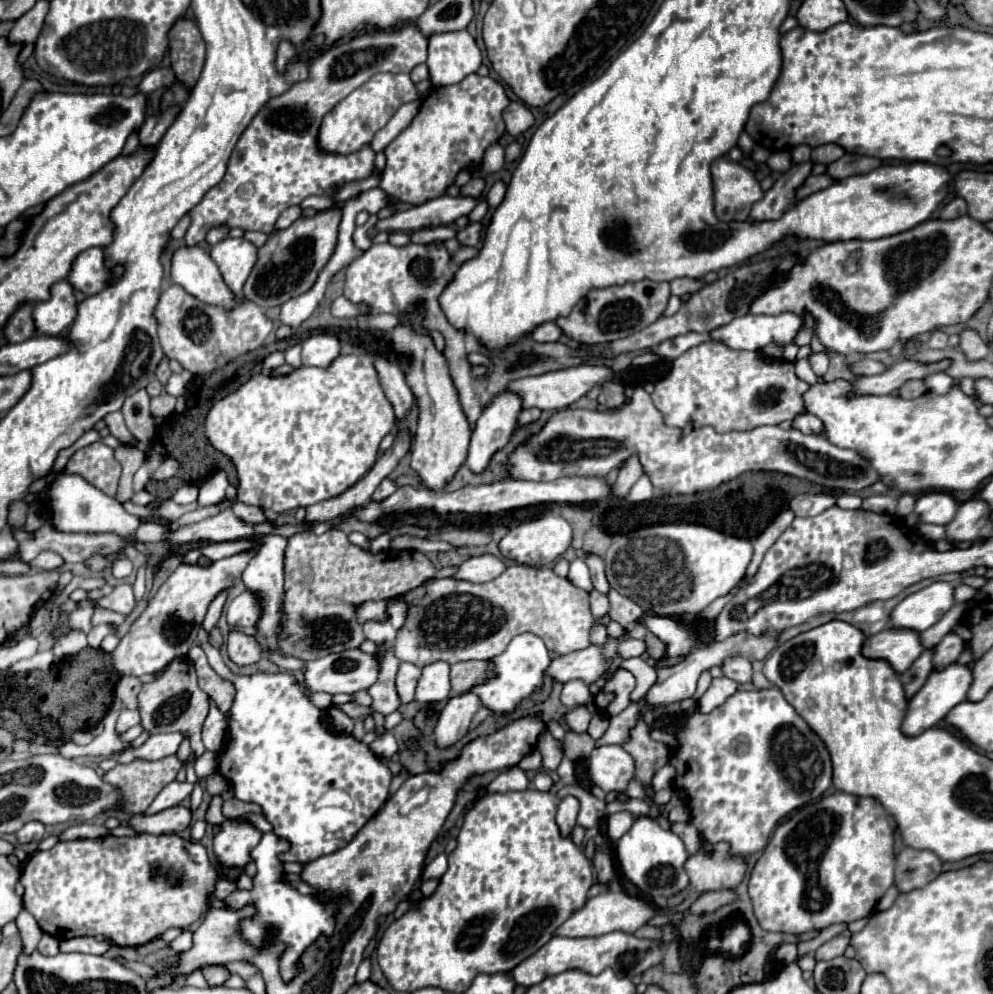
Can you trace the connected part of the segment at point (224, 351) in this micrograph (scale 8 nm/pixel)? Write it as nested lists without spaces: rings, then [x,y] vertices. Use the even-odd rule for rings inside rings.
[[[171,284],[161,292],[153,316],[157,320],[157,334],[165,356],[177,360],[193,374],[211,374],[237,356],[263,346],[263,340],[273,328],[265,312],[247,298],[237,300],[231,310],[225,310],[223,306],[201,302],[177,284]]]

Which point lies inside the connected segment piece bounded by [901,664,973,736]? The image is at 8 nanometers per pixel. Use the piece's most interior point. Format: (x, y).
(944, 689)

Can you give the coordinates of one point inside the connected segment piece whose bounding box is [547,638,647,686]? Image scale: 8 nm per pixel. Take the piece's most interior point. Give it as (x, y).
(589, 665)

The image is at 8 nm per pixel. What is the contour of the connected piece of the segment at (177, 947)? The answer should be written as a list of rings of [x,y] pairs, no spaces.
[[[183,930],[181,936],[171,942],[171,948],[175,952],[183,952],[183,950],[187,950],[187,946],[191,946],[191,932],[189,930]]]

